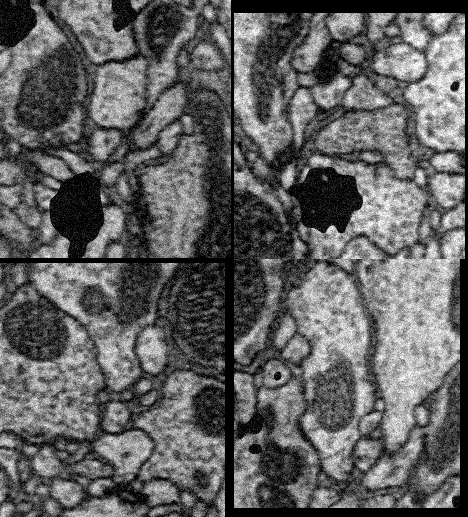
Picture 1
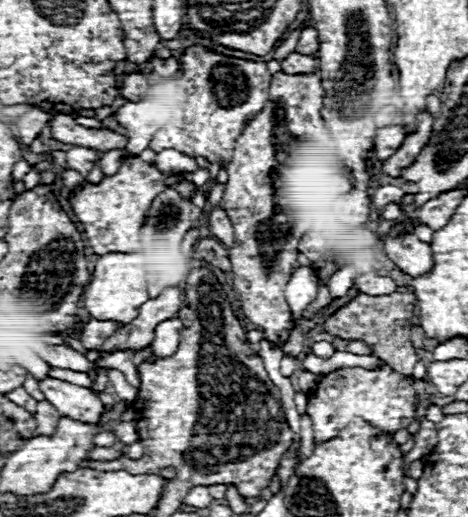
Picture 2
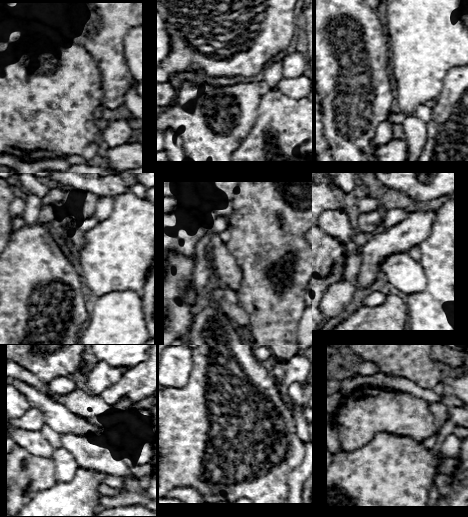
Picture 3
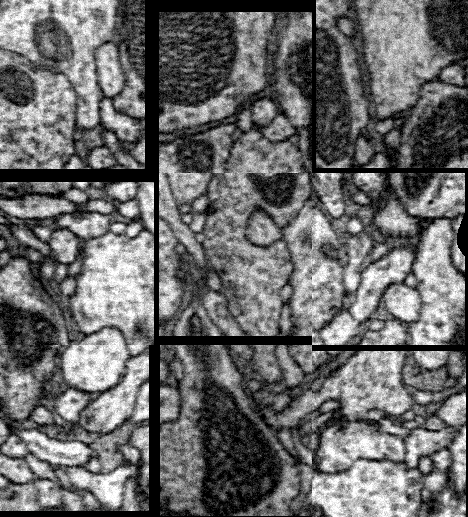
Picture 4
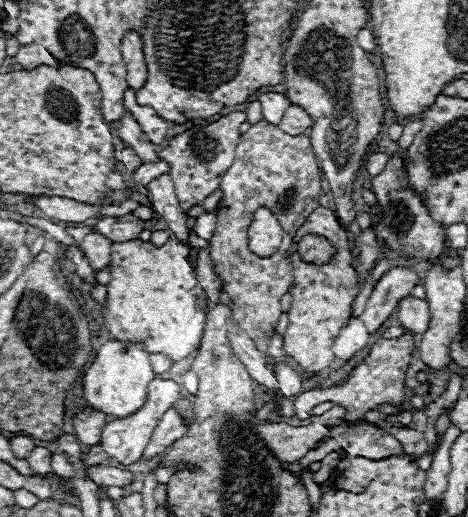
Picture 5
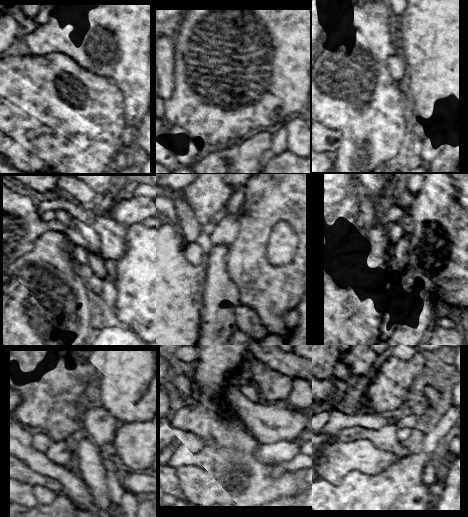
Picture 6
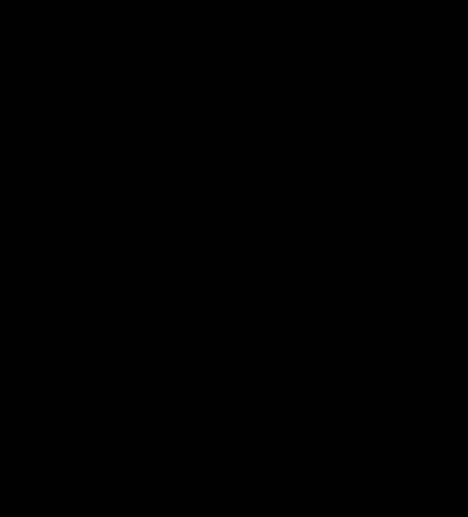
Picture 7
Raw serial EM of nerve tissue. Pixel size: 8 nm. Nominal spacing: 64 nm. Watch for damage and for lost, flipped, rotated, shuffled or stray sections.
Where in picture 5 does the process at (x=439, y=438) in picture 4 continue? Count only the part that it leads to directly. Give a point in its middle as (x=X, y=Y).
(x=414, y=443)

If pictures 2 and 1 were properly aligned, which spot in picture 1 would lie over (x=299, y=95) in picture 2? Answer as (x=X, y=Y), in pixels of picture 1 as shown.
(x=285, y=406)

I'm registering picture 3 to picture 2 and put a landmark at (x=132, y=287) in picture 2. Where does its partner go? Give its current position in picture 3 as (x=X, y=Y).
(x=133, y=327)

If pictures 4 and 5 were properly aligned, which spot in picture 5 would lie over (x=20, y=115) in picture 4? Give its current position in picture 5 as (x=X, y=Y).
(x=63, y=131)

